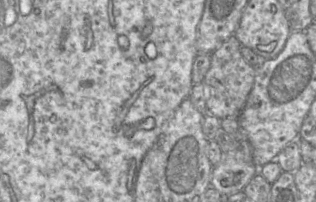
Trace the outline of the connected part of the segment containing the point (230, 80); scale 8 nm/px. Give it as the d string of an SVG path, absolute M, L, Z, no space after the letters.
M235 35L223 42L212 52L211 64L204 77L203 83L208 91L206 112L219 119L239 117L254 84L256 67L246 62L241 46Z

